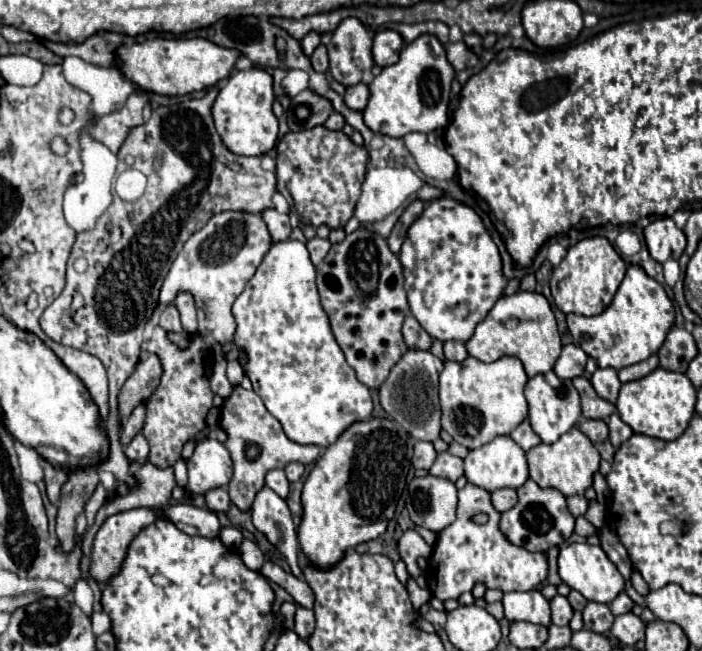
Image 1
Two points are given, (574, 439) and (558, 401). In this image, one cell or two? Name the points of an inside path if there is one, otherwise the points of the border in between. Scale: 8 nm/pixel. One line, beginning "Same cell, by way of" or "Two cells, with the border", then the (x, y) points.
Two cells, with the border (542, 441), (547, 444), (552, 444), (553, 442), (556, 442), (563, 434), (569, 432), (569, 430), (571, 430), (573, 426), (577, 425)

